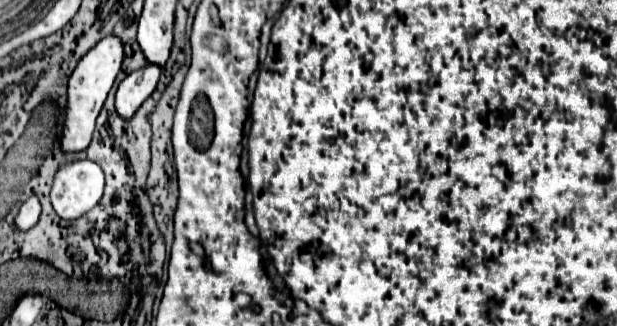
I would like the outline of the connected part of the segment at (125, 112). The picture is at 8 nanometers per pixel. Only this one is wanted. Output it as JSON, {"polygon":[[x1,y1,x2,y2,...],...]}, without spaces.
{"polygon":[[146,66,126,76,116,92,116,112,122,120,130,120,142,102,156,90,160,78,158,66]]}

